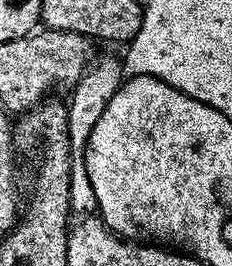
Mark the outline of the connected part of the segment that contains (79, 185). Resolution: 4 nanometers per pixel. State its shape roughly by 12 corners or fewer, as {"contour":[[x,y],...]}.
{"contour":[[104,56],[71,89],[69,206],[97,211],[84,151],[106,102],[126,79],[123,63]]}

